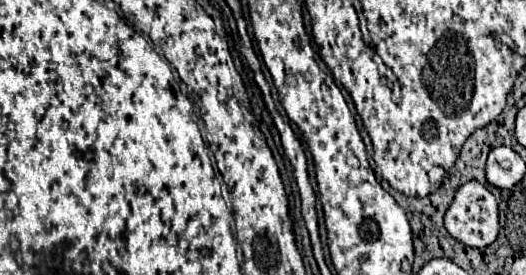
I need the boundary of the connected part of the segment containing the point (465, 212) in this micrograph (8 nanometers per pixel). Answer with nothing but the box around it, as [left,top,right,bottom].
[445,180,499,248]

